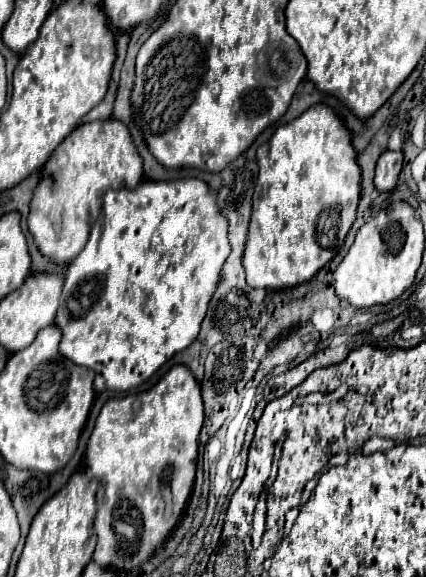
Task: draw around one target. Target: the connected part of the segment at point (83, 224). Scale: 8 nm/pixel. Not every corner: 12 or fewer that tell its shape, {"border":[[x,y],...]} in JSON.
{"border":[[81,123],[39,173],[27,217],[69,265],[113,185],[143,177],[129,129]]}

